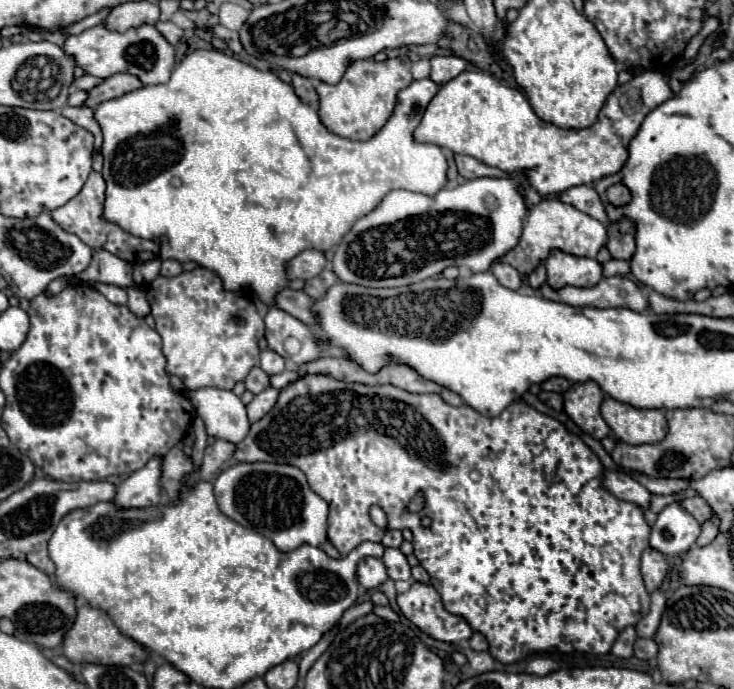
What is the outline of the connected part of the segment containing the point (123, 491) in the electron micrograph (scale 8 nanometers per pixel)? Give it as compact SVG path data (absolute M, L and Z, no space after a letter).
M155 457L151 459L151 463L147 463L147 467L135 471L117 487L113 505L117 509L147 509L159 505L163 501L159 477L161 477L161 457Z

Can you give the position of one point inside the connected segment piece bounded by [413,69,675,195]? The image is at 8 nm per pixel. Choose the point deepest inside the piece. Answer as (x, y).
(473, 114)

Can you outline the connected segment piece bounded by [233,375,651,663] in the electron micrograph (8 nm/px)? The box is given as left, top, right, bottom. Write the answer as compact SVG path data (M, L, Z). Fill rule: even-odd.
M305 375L297 379L295 383L287 385L281 389L279 399L275 407L257 423L251 425L249 435L235 447L233 453L235 463L255 463L255 461L265 461L265 463L285 463L301 469L307 475L309 487L323 497L329 507L331 507L331 517L329 517L329 541L337 547L337 551L345 557L349 555L357 545L363 541L373 541L381 543L383 539L383 529L377 527L371 521L369 509L373 505L379 505L387 513L387 527L389 529L399 529L403 531L405 527L413 531L413 553L419 559L419 565L429 573L431 585L437 589L437 593L443 599L443 605L449 613L453 615L463 615L469 623L471 629L485 635L489 641L489 651L495 659L501 663L515 663L525 659L527 655L537 653L591 653L591 655L605 655L611 651L611 643L615 643L619 631L623 627L635 625L649 607L649 593L643 585L643 577L639 571L641 563L641 553L649 545L649 525L643 517L643 509L639 509L633 503L625 503L611 495L605 485L605 467L601 465L599 457L573 433L569 433L563 423L559 423L553 417L547 417L533 409L529 403L523 399L511 403L499 417L489 419L471 409L469 405L461 407L451 407L447 405L439 395L415 395L391 385L379 385L379 387L367 387L359 383L343 383L335 381L327 375ZM417 491L425 491L425 509L421 513L411 513L407 509L411 497ZM429 517L431 525L423 527L421 519Z

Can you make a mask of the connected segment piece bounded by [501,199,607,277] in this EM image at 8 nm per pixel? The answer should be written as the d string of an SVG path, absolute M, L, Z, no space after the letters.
M545 199L529 209L529 217L523 229L523 239L519 241L519 247L511 251L511 255L505 255L501 261L513 265L521 275L531 275L539 263L543 263L551 251L559 249L575 257L595 257L597 251L607 243L607 231L603 223L589 217L587 213L559 201L559 199Z

